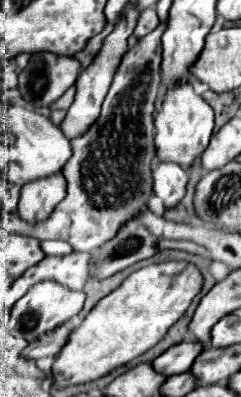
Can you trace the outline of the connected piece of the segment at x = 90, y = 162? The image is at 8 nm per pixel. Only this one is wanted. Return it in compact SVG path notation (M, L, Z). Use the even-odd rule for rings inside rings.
M163 24L157 26L123 56L105 96L99 120L95 120L83 136L71 140L73 154L63 166L67 196L55 206L55 212L51 212L43 224L27 224L21 220L25 230L19 234L27 232L39 240L65 240L77 252L95 252L101 244L109 242L131 216L139 216L139 212L145 210L147 200L153 194L153 114L161 88L163 30Z

